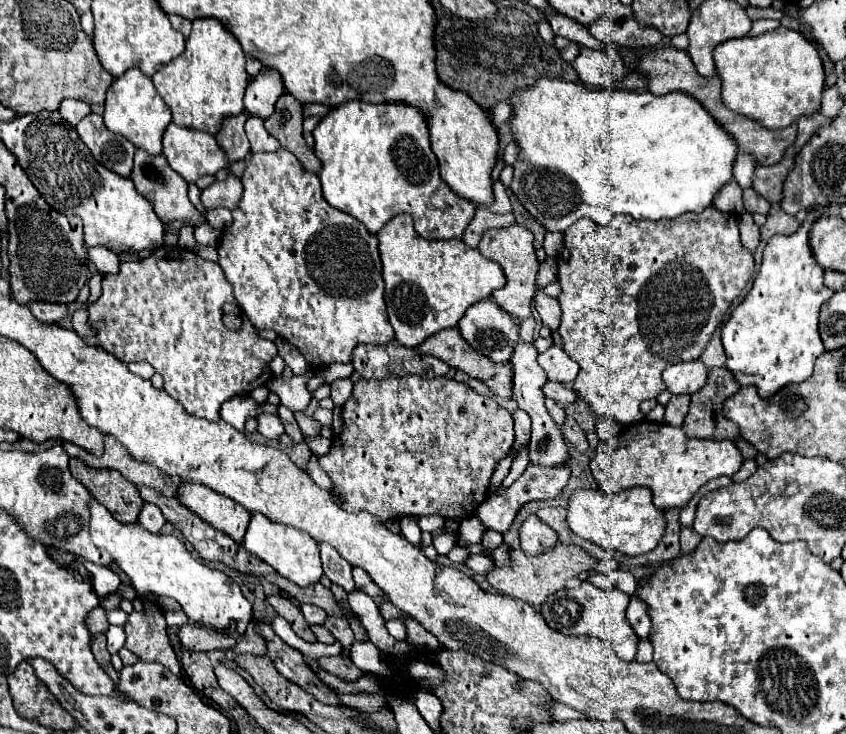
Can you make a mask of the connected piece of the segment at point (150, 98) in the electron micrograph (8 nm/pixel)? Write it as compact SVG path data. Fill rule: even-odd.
M131 68L121 78L115 78L113 84L109 86L103 118L105 118L105 126L111 132L123 134L137 148L149 154L161 154L161 138L171 122L171 110L155 90L151 78L139 72L137 68Z

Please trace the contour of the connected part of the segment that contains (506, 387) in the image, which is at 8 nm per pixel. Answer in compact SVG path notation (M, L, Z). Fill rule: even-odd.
M449 328L449 330L441 330L437 334L433 334L429 340L425 340L421 344L421 348L417 348L421 354L433 354L435 358L443 360L445 364L449 364L455 370L463 370L465 374L469 374L471 378L477 378L481 382L485 382L489 386L489 390L499 396L499 398L511 398L513 396L513 368L511 364L495 364L489 358L485 358L483 354L475 352L459 334L457 328Z

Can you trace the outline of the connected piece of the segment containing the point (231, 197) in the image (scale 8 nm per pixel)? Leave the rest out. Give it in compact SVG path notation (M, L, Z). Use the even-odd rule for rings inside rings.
M229 172L229 176L221 182L213 182L209 188L205 188L201 192L201 202L203 206L209 210L209 208L217 208L217 206L223 206L223 208L235 208L237 202L241 200L241 180Z

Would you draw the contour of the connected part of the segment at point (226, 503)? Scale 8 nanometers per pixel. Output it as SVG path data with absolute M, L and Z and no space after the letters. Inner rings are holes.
M197 482L181 484L181 488L177 488L177 496L181 504L201 516L201 520L211 524L215 530L225 532L235 542L243 540L251 514L241 504Z

